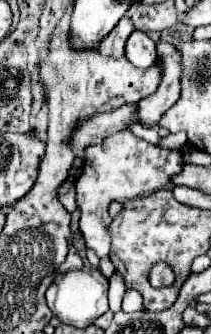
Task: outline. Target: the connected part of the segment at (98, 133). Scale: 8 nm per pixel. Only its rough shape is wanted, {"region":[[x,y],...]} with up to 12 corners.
{"region":[[125,104],[83,122],[75,150],[99,144],[139,124],[135,104]]}

